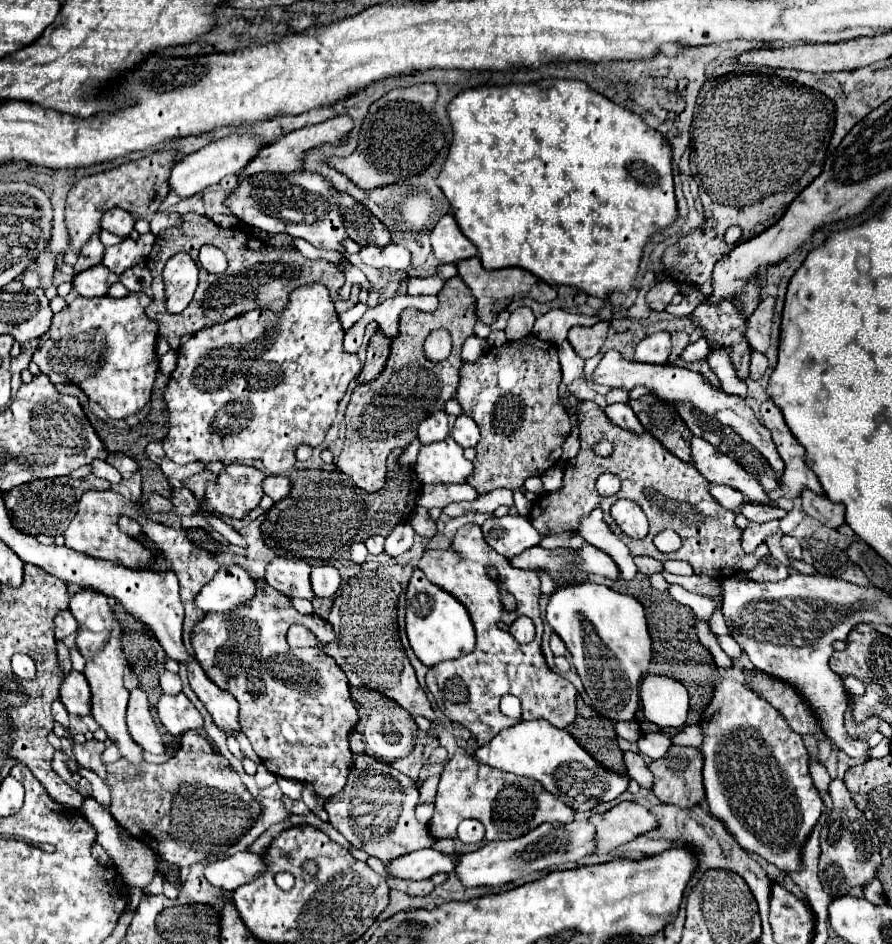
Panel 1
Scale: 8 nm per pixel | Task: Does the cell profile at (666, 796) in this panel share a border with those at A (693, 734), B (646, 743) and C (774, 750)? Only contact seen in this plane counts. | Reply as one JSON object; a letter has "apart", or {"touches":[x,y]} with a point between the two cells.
{"A":{"touches":[686,745]},"B":{"touches":[661,757]},"C":{"touches":[702,772]}}

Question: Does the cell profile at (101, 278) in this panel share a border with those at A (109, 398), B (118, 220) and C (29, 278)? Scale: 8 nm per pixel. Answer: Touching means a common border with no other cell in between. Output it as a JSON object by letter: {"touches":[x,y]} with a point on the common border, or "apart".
{"A":{"touches":[92,297]},"B":"apart","C":"apart"}

